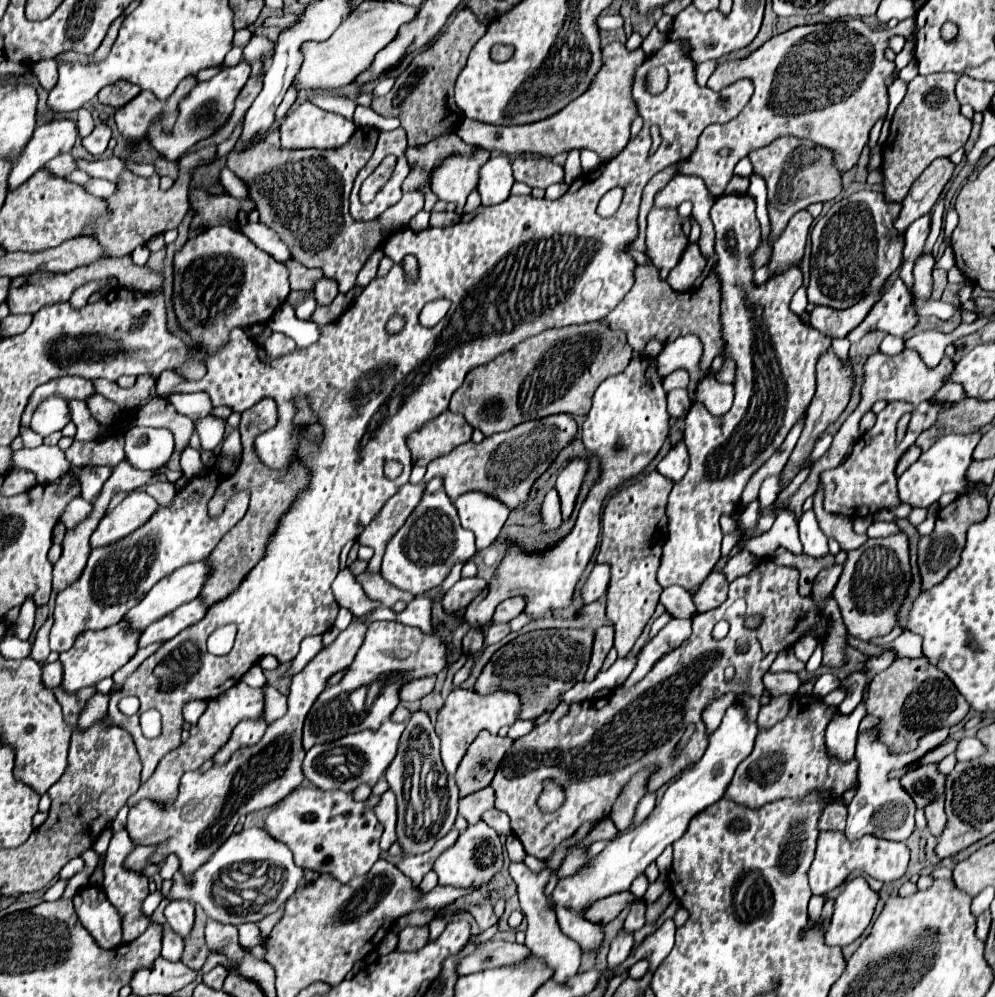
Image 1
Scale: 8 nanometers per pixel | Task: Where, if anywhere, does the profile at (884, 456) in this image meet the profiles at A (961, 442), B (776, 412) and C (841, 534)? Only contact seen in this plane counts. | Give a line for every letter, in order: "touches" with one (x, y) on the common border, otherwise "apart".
A: touches (897, 491)
B: apart
C: touches (829, 511)

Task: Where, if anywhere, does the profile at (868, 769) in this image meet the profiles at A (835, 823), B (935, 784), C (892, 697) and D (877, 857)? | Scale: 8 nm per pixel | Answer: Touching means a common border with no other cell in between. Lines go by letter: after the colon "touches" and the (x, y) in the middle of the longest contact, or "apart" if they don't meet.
A: touches (846, 818)
B: touches (908, 793)
C: touches (886, 745)
D: touches (874, 835)

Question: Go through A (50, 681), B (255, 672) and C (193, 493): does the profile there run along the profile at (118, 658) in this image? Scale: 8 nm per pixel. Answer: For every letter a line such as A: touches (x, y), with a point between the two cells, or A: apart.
A: touches (62, 671)
B: apart
C: touches (88, 630)

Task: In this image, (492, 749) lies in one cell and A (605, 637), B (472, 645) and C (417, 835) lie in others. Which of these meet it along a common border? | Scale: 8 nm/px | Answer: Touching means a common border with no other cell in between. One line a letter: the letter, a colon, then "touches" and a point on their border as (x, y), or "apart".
A: apart
B: apart
C: touches (457, 787)

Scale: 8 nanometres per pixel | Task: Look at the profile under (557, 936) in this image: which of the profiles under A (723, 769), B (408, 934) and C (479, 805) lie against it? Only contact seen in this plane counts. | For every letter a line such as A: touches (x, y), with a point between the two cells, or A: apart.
A: touches (561, 929)
B: apart
C: apart

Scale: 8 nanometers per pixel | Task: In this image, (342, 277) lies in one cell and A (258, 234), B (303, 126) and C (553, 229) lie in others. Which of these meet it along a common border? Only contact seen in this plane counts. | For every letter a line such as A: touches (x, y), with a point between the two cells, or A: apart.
A: touches (279, 236)
B: touches (312, 148)
C: touches (393, 234)

